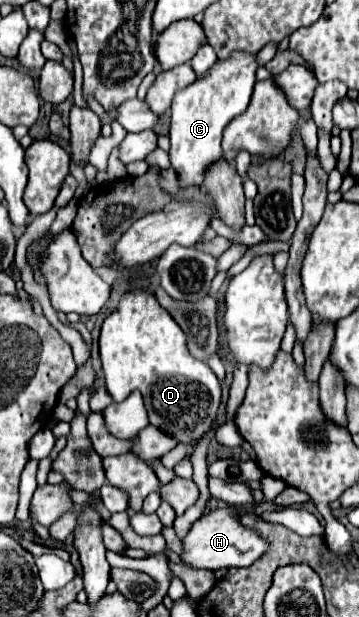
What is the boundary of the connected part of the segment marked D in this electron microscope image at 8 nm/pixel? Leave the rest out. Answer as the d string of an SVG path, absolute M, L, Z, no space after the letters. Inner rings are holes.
M148 290L126 292L118 308L106 316L100 330L100 360L114 402L122 402L132 390L140 390L150 424L160 426L178 442L194 446L218 416L222 402L218 378L208 364L190 356L182 328Z

